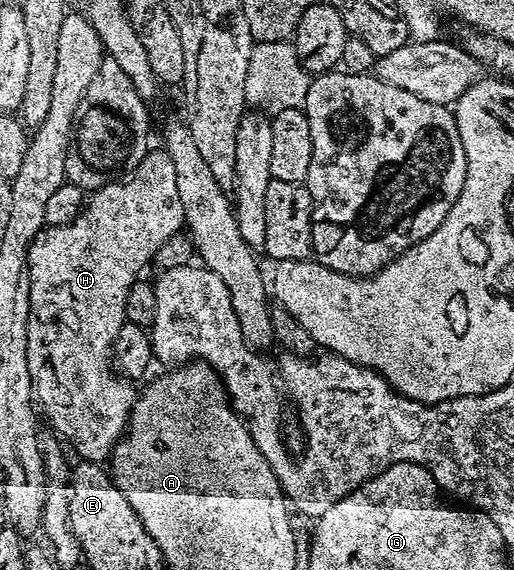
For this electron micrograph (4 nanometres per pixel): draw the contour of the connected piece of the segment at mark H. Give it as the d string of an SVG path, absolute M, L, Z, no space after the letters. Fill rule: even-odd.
M152 148L131 176L113 180L91 191L76 219L61 226L45 225L30 244L26 364L30 368L32 393L39 409L48 413L53 428L57 430L53 431L69 447L72 445L76 449L77 459L107 463L112 450L128 428L128 418L132 415L138 390L114 369L112 346L126 321L124 309L130 288L143 275L140 273L144 265L148 266L153 261L158 248L170 236L181 233L183 226L184 205L182 200L178 200L178 176L174 172L174 160L170 160L167 150Z

